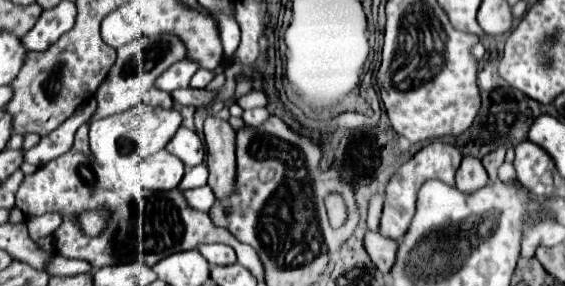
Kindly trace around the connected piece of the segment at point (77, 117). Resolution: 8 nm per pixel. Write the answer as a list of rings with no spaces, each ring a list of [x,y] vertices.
[[[93,98],[87,100],[77,112],[73,112],[73,116],[69,116],[61,128],[55,128],[51,134],[43,136],[39,140],[39,144],[35,144],[29,150],[23,150],[23,158],[29,164],[35,166],[43,166],[45,162],[69,152],[69,148],[73,146],[73,136],[77,132],[77,128],[81,124],[85,124],[85,120],[89,120],[89,116],[93,114]]]

